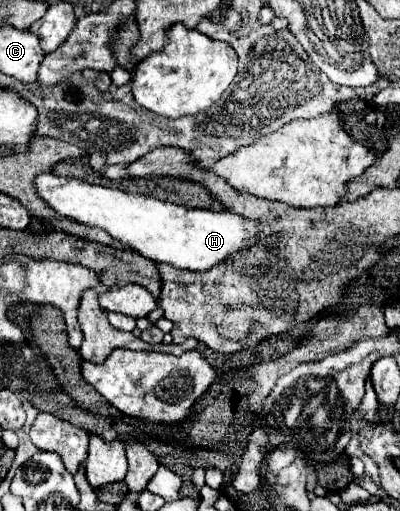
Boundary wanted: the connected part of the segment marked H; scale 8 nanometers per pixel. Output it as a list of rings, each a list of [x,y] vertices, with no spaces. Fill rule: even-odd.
[[[53,173],[37,175],[33,185],[37,195],[57,215],[81,225],[99,227],[141,257],[155,263],[169,263],[185,271],[209,271],[233,255],[247,251],[253,245],[251,239],[259,235],[259,223],[255,219],[229,211],[215,213],[205,209],[187,209],[155,197],[123,193],[121,189],[89,185],[85,181],[57,177]]]

